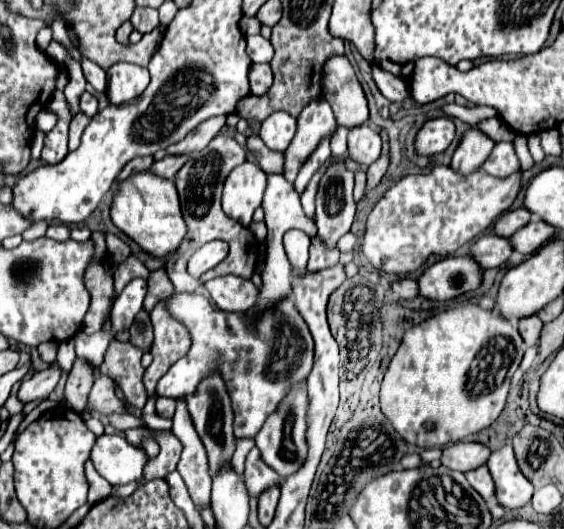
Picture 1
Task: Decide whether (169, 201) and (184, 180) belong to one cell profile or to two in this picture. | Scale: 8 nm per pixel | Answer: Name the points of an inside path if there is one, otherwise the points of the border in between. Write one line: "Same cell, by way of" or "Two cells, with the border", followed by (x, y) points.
Two cells, with the border (167, 259), (170, 255), (173, 255), (173, 252), (179, 249), (181, 242), (184, 241), (187, 235), (187, 225), (183, 220), (180, 198), (174, 179)

